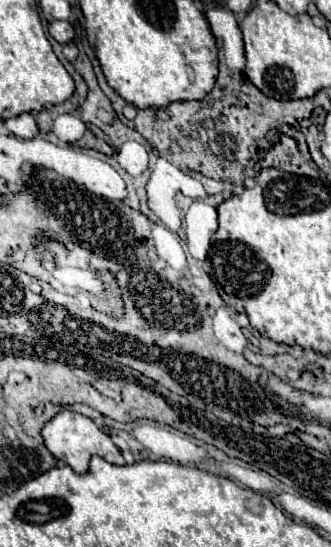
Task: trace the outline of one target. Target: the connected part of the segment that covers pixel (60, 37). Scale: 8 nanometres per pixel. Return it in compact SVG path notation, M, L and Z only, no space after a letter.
M51 21L49 23L49 33L61 45L65 45L67 41L73 41L73 37L75 37L73 27L71 27L69 21Z

